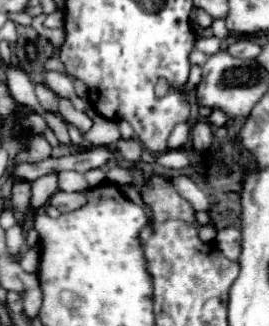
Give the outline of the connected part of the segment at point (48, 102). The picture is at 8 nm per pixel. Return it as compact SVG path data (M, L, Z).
M38 85L35 87L36 95L41 101L41 105L47 109L47 111L53 111L53 113L59 113L59 107L57 107L57 101L55 101L55 94L48 90L44 85Z

